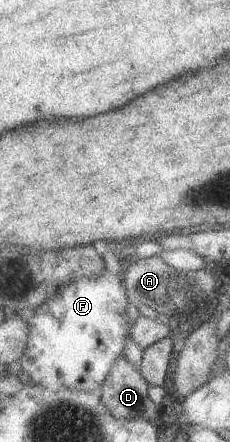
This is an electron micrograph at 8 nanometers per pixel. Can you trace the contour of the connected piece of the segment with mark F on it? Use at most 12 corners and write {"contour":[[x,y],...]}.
{"contour":[[124,276],[26,314],[31,383],[97,392],[132,334]]}

